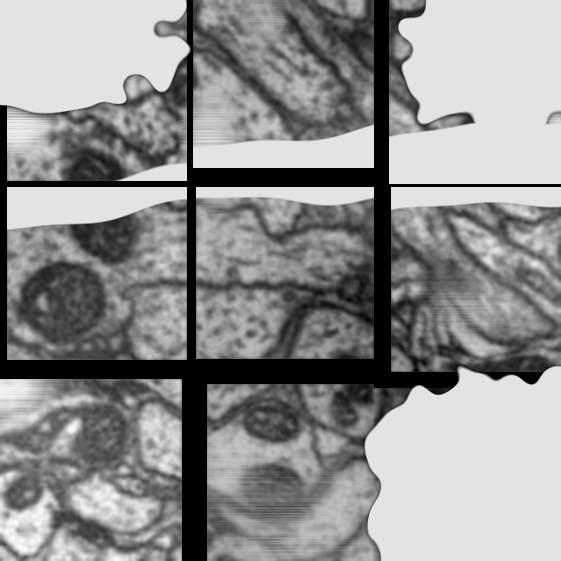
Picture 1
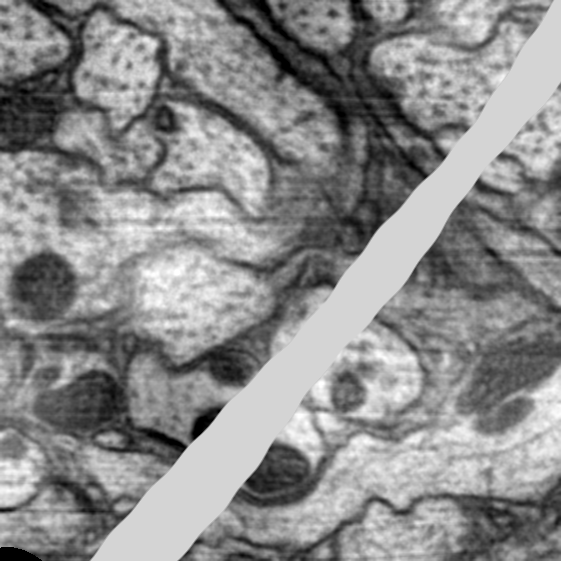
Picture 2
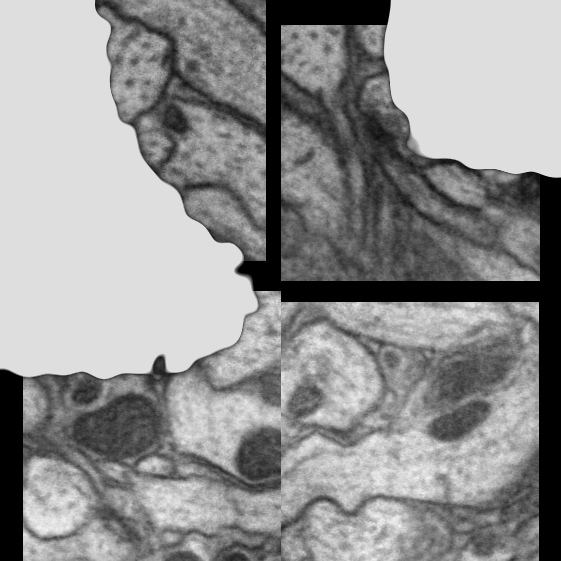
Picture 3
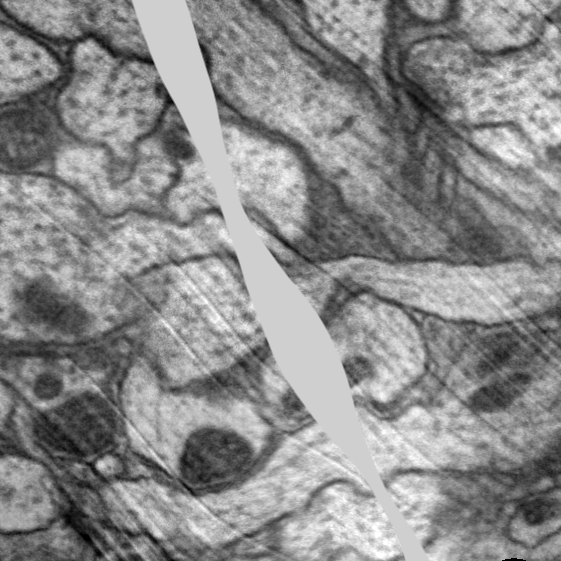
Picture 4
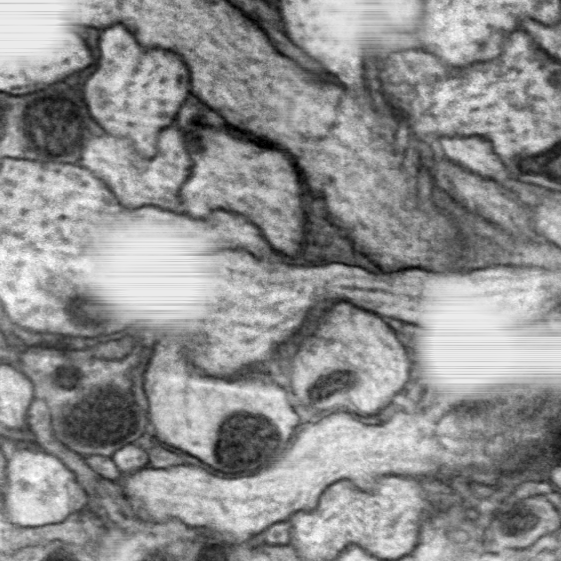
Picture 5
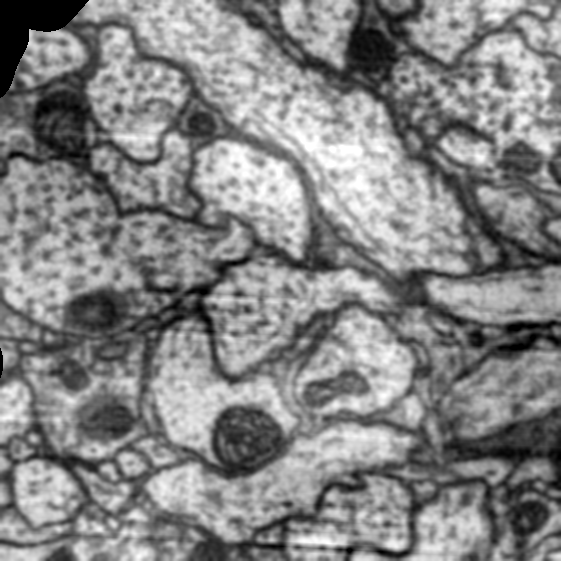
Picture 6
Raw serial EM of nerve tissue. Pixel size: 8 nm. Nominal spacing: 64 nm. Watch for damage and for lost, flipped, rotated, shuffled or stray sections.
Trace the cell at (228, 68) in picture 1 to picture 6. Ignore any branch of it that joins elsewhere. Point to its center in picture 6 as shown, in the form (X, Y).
(234, 180)

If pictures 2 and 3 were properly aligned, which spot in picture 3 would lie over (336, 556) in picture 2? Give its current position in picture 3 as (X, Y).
(282, 552)

